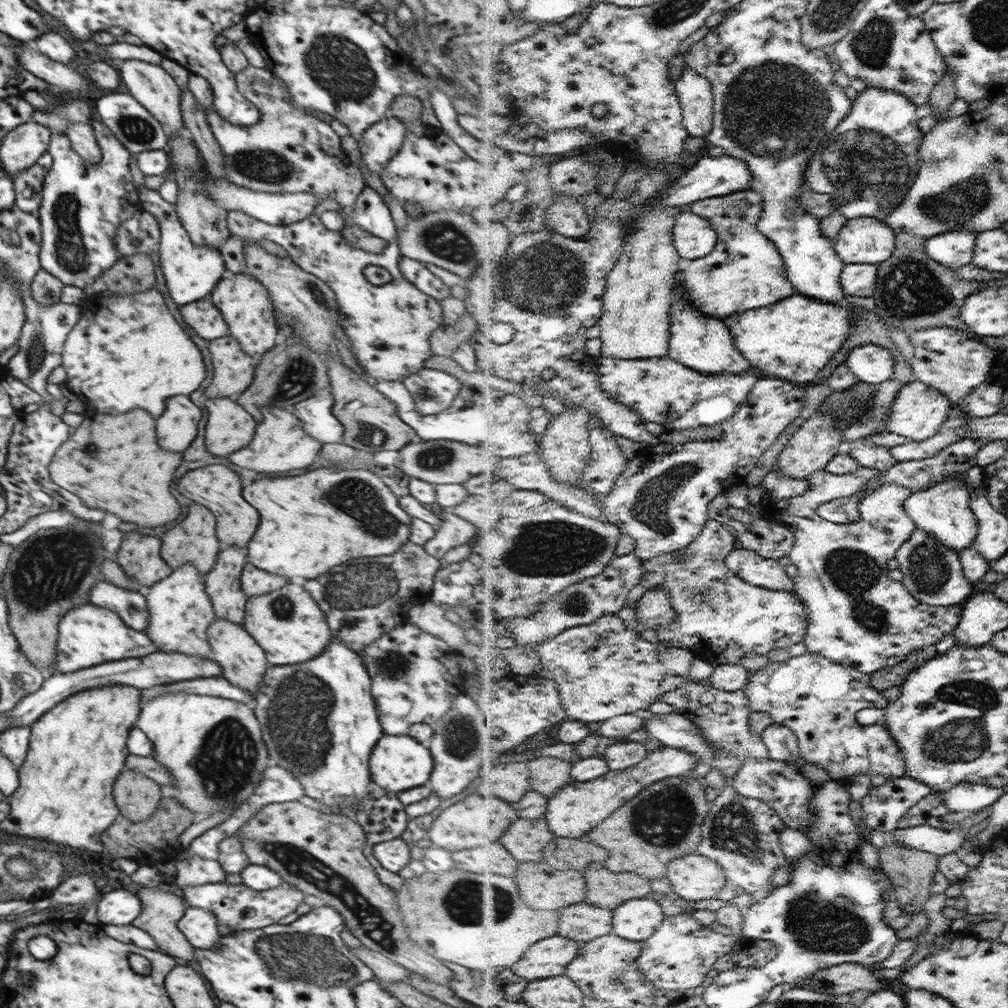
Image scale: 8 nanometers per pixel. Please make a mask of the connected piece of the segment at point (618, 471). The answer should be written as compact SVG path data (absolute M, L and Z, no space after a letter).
M604 426L591 432L593 460L586 468L583 485L598 496L614 492L618 480L629 470L631 461L626 458L622 446L614 442L614 437L614 433Z

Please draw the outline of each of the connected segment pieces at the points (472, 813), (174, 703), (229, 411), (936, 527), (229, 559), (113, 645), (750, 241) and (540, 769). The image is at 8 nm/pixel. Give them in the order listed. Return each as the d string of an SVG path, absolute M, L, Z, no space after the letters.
M470 794L462 802L441 812L432 822L426 837L433 842L434 846L448 851L471 849L486 842L492 842L492 844L498 842L500 836L504 836L516 820L520 820L520 814L514 804L496 796Z
M172 690L141 705L136 727L154 744L154 760L162 764L174 778L170 783L172 788L163 787L166 794L192 813L212 816L226 810L228 818L234 808L246 802L246 798L256 790L262 780L262 772L268 768L268 747L262 738L261 726L253 707L247 704L216 696Z
M206 398L208 421L205 448L216 457L228 457L245 448L254 439L257 421L235 398Z
M965 474L946 475L945 479L938 482L936 486L913 494L907 501L907 511L917 521L918 527L936 536L940 543L946 543L957 552L962 552L966 547L972 546L980 530L980 522L969 504L972 491L964 478Z
M228 546L220 550L215 566L204 575L206 594L213 604L215 616L230 620L234 624L244 624L245 604L248 600L241 586L241 574L247 561L247 546Z
M89 602L70 608L58 622L56 662L54 670L49 674L70 673L110 661L140 658L156 651L158 651L156 644L153 644L145 632L126 626L116 612Z
M750 188L699 200L691 210L713 222L720 240L710 256L696 259L683 271L688 296L696 307L708 315L728 318L736 312L772 306L796 294L781 249L760 230L762 215L766 214L764 194Z
M546 758L546 762L530 762L532 766L532 786L552 798L560 788L564 788L572 780L572 768L574 762L568 760L556 760L555 758Z

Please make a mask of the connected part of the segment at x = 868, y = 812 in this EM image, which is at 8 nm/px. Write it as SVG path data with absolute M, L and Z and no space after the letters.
M909 774L903 777L889 779L884 785L874 787L868 796L861 801L864 812L864 822L873 830L883 831L886 835L900 828L900 822L911 808L914 808L922 799L931 793L926 782L918 780Z

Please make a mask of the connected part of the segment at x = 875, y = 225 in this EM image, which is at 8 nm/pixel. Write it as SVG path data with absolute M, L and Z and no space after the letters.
M860 216L849 220L834 243L847 264L881 265L893 258L897 250L898 232L885 220Z

